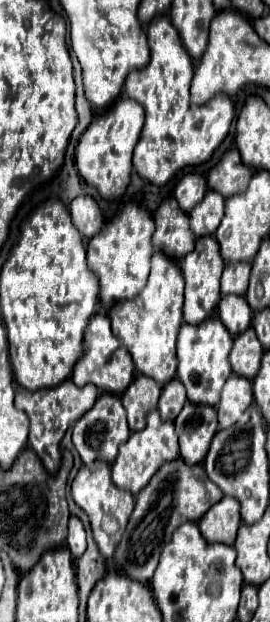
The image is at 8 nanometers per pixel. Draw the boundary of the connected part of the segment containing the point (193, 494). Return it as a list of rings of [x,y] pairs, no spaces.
[[[182,457],[162,463],[160,469],[152,475],[150,483],[136,497],[136,507],[114,555],[118,569],[138,581],[150,581],[158,565],[158,557],[170,541],[174,529],[182,525],[182,521],[200,521],[200,517],[216,501],[220,501],[220,497],[222,491],[206,477],[206,471],[200,463],[188,465]]]

